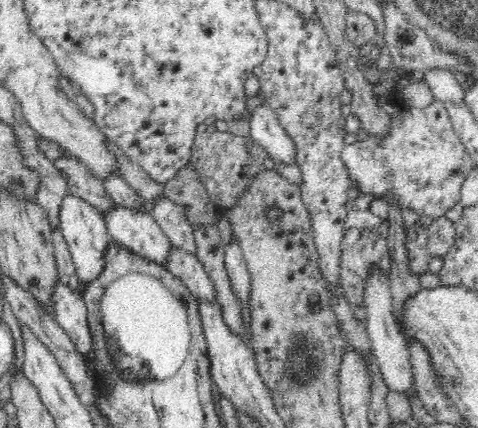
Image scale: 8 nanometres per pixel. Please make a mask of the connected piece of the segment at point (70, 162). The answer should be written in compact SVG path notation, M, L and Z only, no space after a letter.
M73 155L71 157L63 156L53 163L59 172L63 172L67 176L66 183L69 193L95 206L103 217L105 212L116 206L107 195L104 181L94 177L78 158Z

